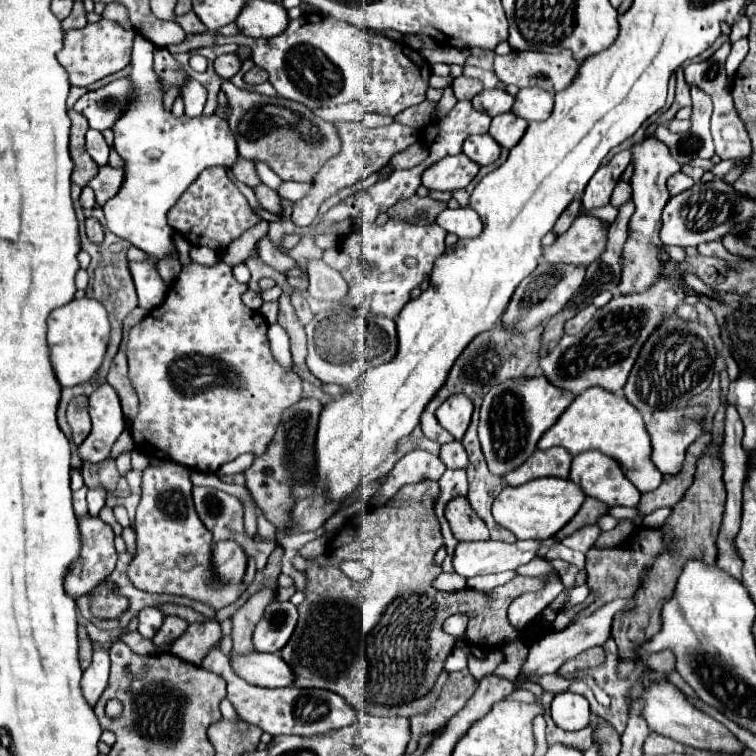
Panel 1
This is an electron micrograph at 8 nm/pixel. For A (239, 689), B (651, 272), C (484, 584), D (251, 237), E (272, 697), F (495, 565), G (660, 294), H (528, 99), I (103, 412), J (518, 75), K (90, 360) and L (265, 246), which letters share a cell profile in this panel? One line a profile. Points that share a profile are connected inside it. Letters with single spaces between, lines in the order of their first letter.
A E
B
C
D
F
G
H
I
J
K
L

